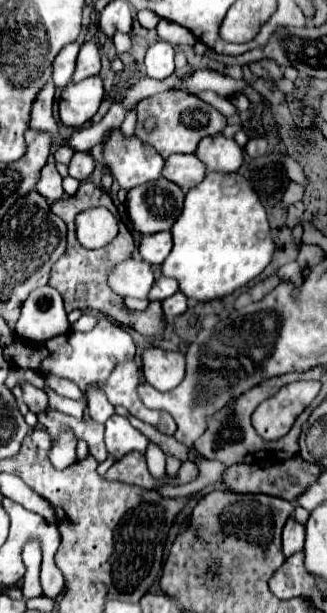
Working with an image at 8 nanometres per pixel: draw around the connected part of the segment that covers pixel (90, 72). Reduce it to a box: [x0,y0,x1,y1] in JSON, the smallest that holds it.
[74,42,100,82]

